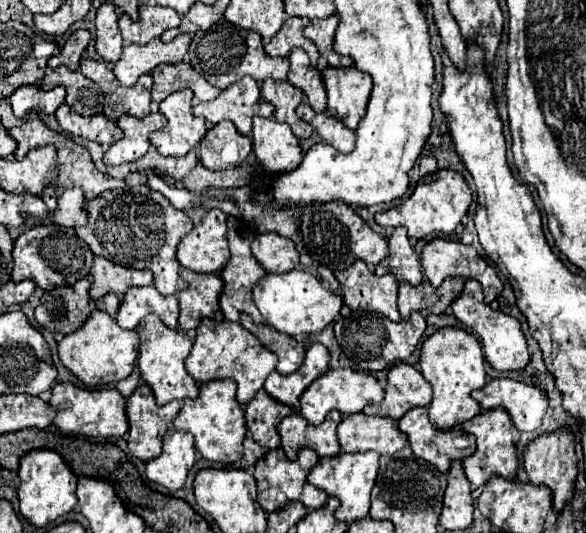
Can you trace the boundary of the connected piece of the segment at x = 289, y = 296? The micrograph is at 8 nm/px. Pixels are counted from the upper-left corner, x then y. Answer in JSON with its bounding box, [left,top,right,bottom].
[253,270,343,338]

